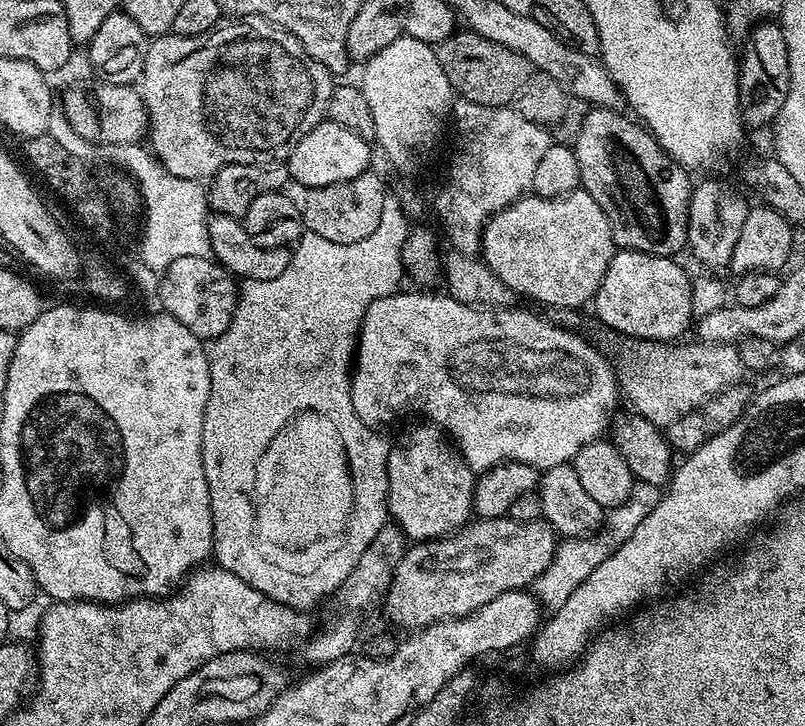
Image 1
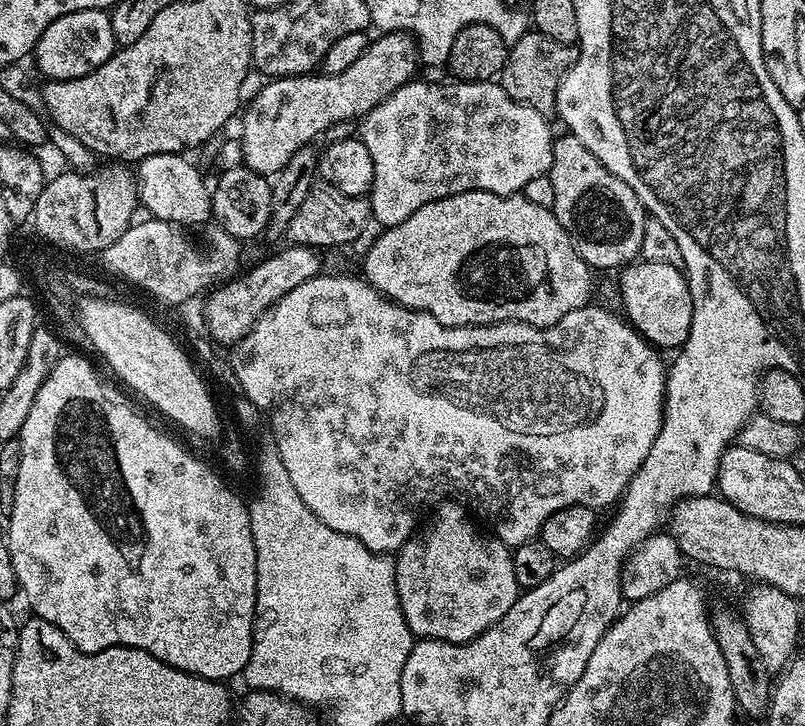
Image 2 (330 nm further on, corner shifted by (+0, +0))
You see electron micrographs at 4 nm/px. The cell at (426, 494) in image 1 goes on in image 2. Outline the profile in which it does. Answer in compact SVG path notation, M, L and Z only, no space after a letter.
M454 500L437 504L431 516L432 521L428 525L425 523L394 556L396 589L402 614L413 637L464 644L497 624L520 596L522 590L518 586L518 578L514 578L512 549L487 531L480 532L481 525L464 505Z

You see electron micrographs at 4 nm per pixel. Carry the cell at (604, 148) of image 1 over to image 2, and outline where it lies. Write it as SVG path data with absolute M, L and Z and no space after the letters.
M557 135L552 142L552 168L548 171L550 182L554 182L551 209L589 268L623 269L640 256L646 219L642 202L638 194L634 194L622 178L610 174L576 136L563 135Z

